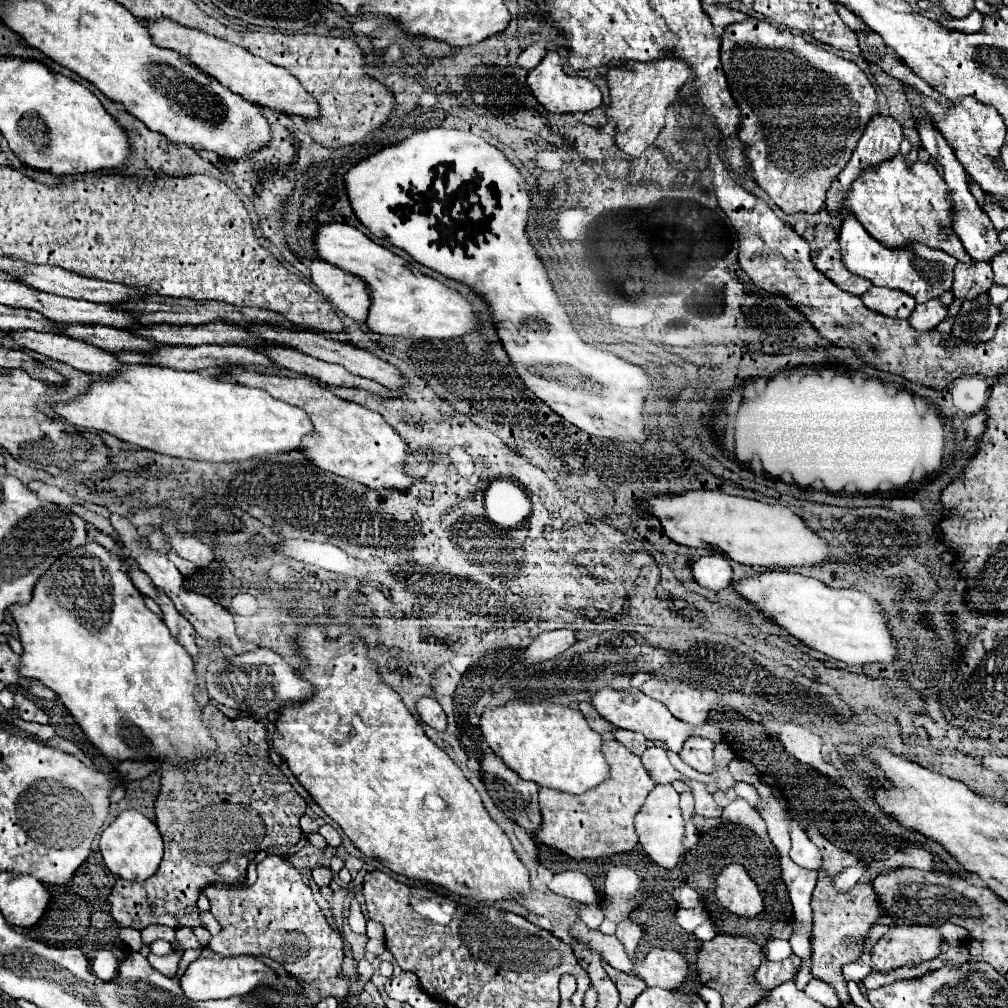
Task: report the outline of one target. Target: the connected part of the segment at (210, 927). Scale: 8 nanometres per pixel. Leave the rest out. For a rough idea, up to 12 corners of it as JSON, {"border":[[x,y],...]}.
{"border":[[200,911],[200,919],[211,935],[221,926],[209,911]]}

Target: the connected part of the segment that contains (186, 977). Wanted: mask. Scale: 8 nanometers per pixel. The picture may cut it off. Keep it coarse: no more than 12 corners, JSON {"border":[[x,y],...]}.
{"border":[[253,956],[197,958],[179,978],[193,1000],[279,986]]}

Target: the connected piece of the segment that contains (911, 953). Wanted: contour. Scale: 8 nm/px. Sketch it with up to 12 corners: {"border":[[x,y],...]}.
{"border":[[891,926],[871,968],[889,972],[937,958],[937,926]]}

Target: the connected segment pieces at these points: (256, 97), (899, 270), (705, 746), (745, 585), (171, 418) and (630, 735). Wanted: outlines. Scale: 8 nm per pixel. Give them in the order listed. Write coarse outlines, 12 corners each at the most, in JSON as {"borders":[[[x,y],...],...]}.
{"borders":[[[169,18],[155,46],[257,106],[319,118],[287,70]],[[855,218],[839,232],[843,264],[917,304],[951,290],[957,260],[913,244],[891,250]],[[691,738],[679,752],[685,764],[711,774],[711,740]],[[785,570],[733,588],[839,662],[891,662],[879,604]],[[163,366],[55,402],[73,426],[207,462],[291,452],[301,408]],[[613,728],[611,738],[641,756],[647,740],[639,732]]]}

